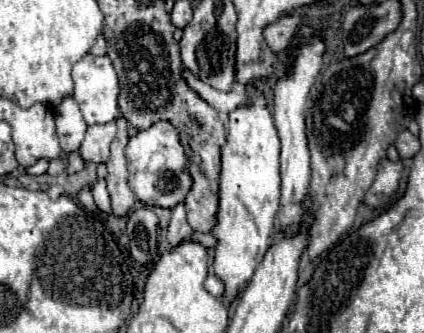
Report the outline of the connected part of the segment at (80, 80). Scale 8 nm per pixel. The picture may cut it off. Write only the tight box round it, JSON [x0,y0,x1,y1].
[73,53,119,125]

